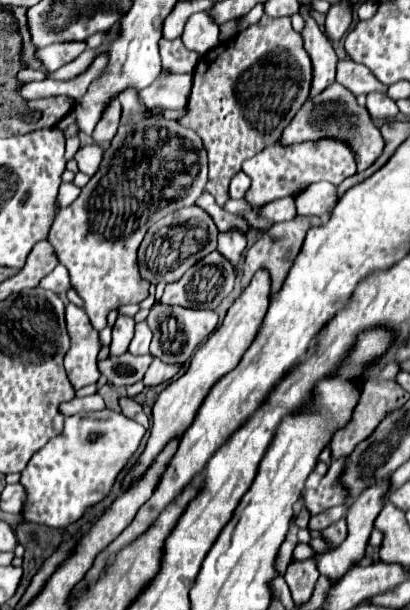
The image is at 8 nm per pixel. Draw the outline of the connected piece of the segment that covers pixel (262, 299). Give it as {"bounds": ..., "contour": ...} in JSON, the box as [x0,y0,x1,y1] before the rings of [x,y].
{"bounds":[122,270,270,490],"contour":[[[266,270],[256,272],[256,276],[252,278],[252,282],[244,288],[242,296],[230,306],[222,326],[200,346],[200,350],[192,356],[192,362],[186,370],[186,374],[182,378],[178,378],[176,382],[172,382],[168,388],[164,388],[164,392],[158,396],[154,408],[152,408],[152,430],[150,430],[150,438],[146,444],[146,450],[142,452],[138,464],[134,466],[134,470],[126,476],[122,490],[126,490],[132,480],[140,478],[146,468],[154,462],[156,454],[168,444],[168,440],[172,440],[176,434],[182,434],[194,420],[200,404],[204,402],[206,394],[210,392],[210,388],[224,376],[228,374],[232,368],[236,368],[236,364],[240,362],[240,356],[248,350],[248,344],[252,344],[252,340],[256,338],[256,332],[266,316],[268,310],[268,296],[270,296],[270,276]]]}

